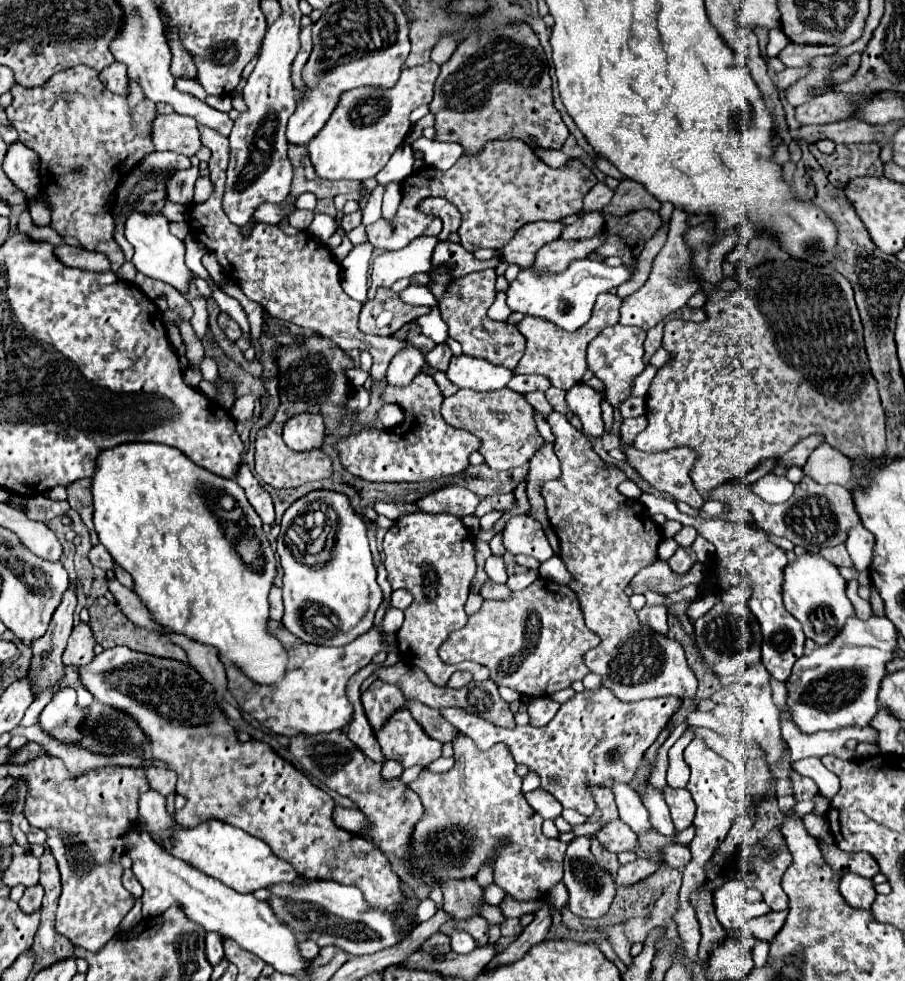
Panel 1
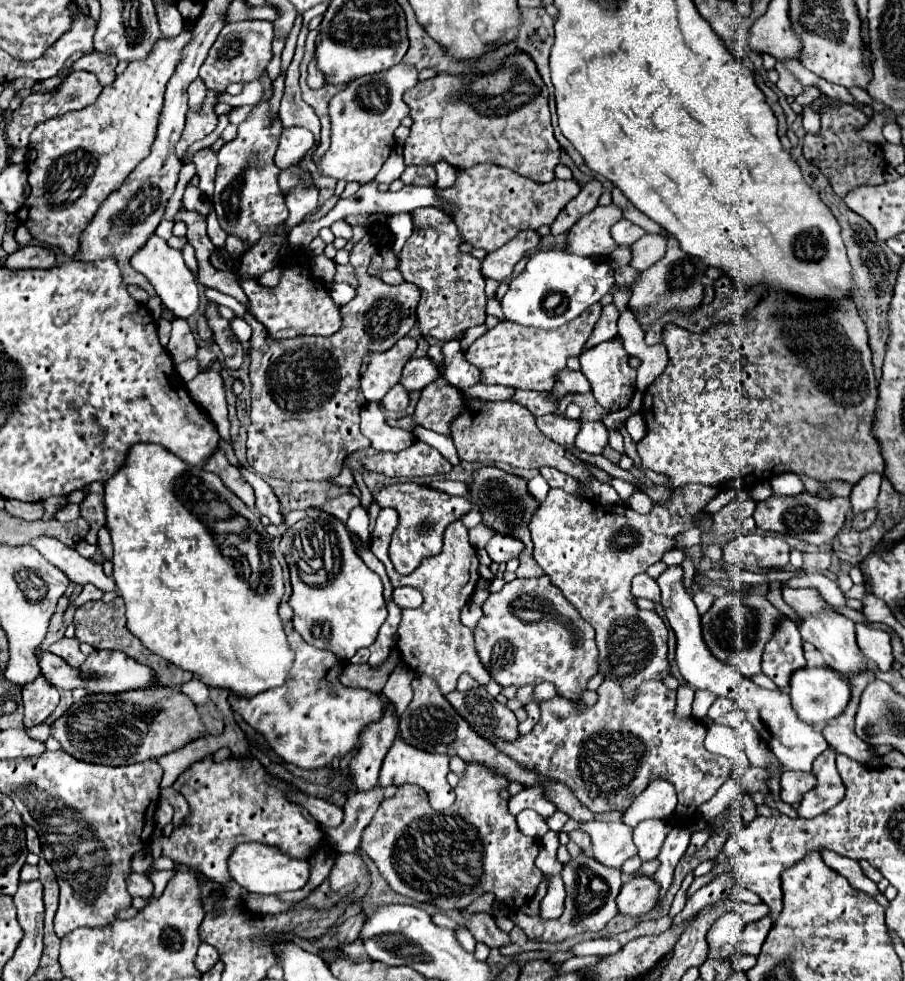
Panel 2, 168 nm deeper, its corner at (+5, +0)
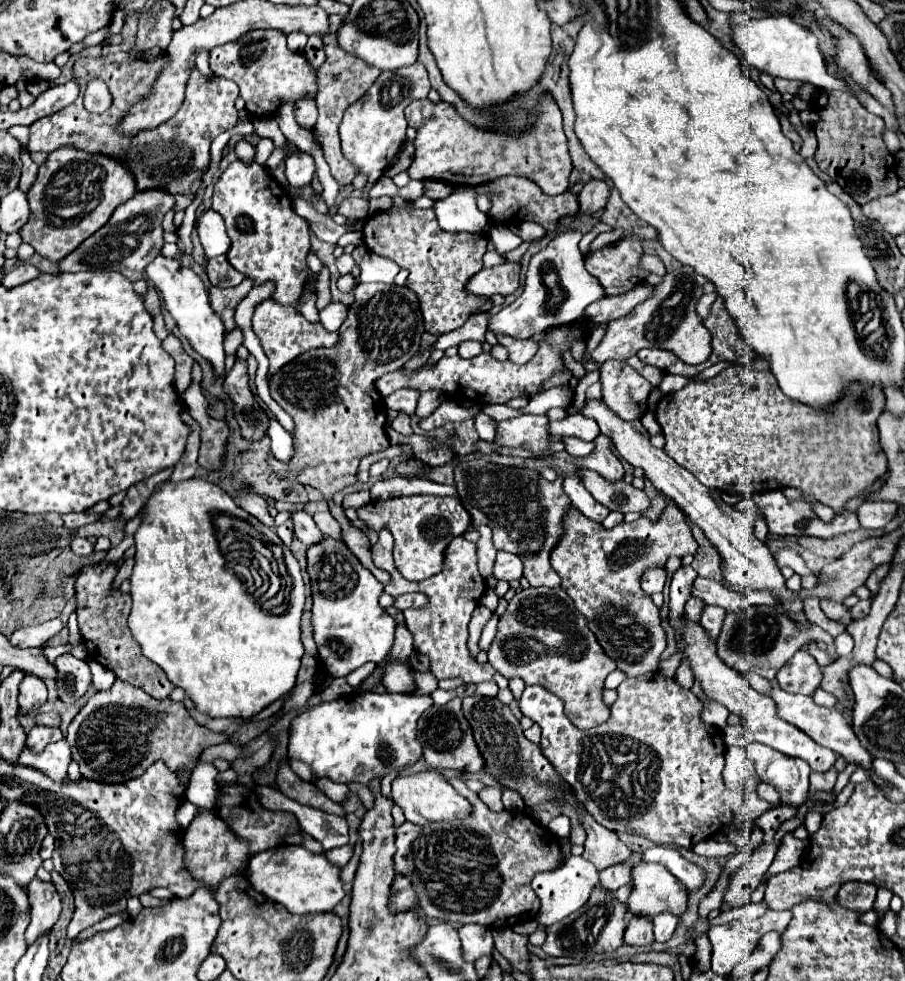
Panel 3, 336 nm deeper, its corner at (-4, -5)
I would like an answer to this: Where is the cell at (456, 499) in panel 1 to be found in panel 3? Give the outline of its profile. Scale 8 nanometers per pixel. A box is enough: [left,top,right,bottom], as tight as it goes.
[358,495,470,581]

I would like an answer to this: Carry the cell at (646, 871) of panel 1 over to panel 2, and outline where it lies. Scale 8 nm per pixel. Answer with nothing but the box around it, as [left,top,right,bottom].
[617,874,659,916]

